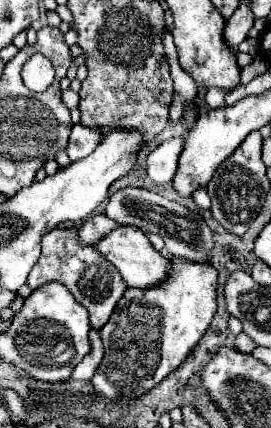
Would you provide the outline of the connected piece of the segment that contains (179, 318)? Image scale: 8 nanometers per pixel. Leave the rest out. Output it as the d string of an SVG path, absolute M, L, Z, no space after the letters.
M171 259L167 279L157 287L127 289L117 309L99 331L105 347L103 363L91 379L107 399L133 399L147 393L175 371L203 337L217 311L217 269L211 263Z

